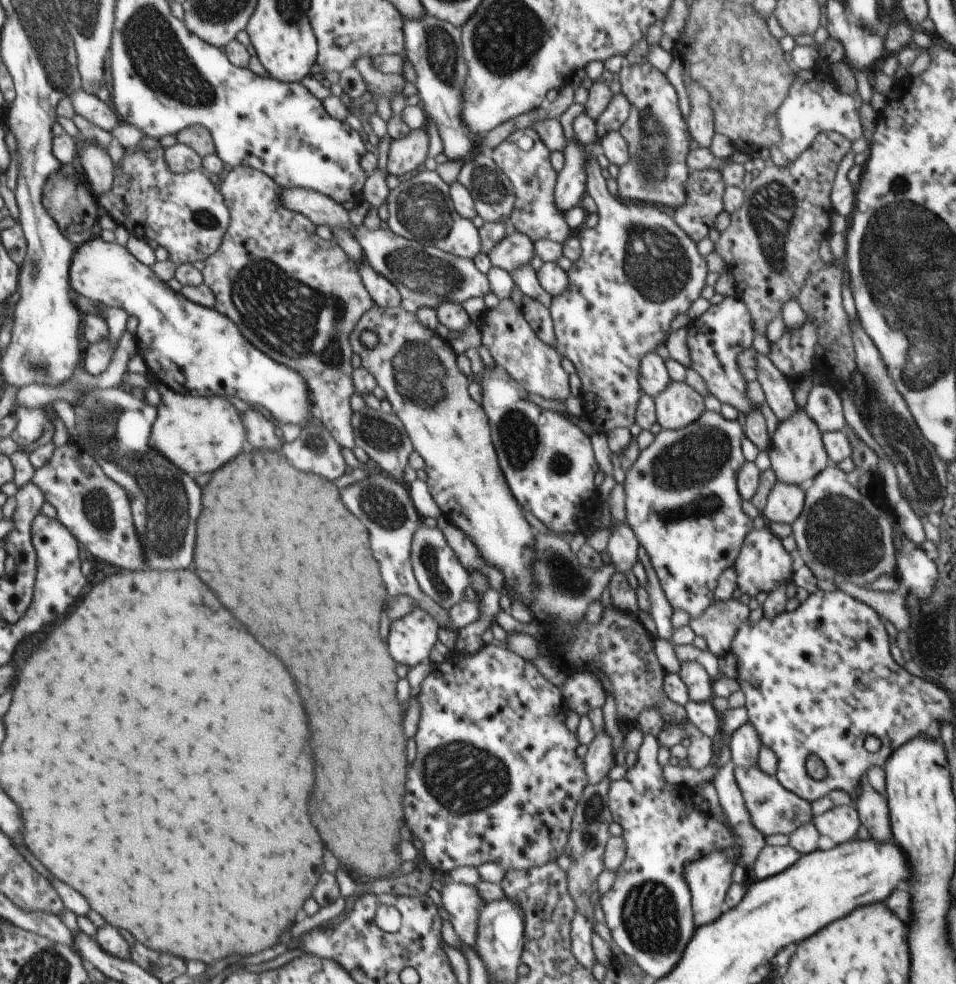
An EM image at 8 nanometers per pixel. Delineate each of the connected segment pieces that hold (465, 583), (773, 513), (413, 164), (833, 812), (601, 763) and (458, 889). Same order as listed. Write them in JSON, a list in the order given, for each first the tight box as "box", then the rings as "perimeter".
[{"box":[411,523,471,610],"perimeter":[[[420,523],[411,547],[411,564],[420,590],[444,610],[450,610],[464,600],[465,590],[471,586],[468,570],[460,564],[456,552],[450,548],[444,534],[437,527],[430,528]]]},{"box":[761,481,805,525],"perimeter":[[[777,481],[761,513],[771,523],[792,525],[804,509],[805,487]]]},{"box":[388,126,429,177],"perimeter":[[[426,126],[412,129],[400,140],[392,140],[388,152],[388,174],[401,177],[424,165],[429,137]]]},{"box":[812,805,861,844],"perimeter":[[[854,805],[838,806],[815,816],[812,823],[819,835],[826,835],[836,844],[852,840],[861,823]]]},{"box":[583,730,615,785],"perimeter":[[[606,730],[595,734],[594,740],[588,746],[588,751],[583,759],[584,774],[587,784],[596,785],[608,776],[608,772],[615,765],[615,756],[612,752],[612,738]]]},{"box":[440,882,484,949],"perimeter":[[[452,882],[444,883],[440,891],[442,908],[449,914],[449,921],[460,940],[472,949],[476,946],[476,928],[478,928],[478,912],[484,907],[474,886],[466,886]]]}]

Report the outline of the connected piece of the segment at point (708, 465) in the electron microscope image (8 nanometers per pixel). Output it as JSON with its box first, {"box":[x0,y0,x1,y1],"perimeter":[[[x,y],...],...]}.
{"box":[623,410,754,618],"perimeter":[[[704,410],[700,414],[697,422],[693,424],[688,424],[685,428],[680,428],[677,430],[662,429],[655,436],[654,442],[640,450],[638,455],[638,460],[632,464],[628,472],[626,472],[626,481],[623,484],[625,492],[625,514],[626,522],[632,528],[638,544],[643,546],[650,558],[650,566],[654,568],[656,576],[660,582],[660,587],[666,600],[670,604],[673,610],[683,610],[689,614],[691,618],[698,618],[702,616],[713,604],[714,590],[716,590],[716,584],[718,583],[718,576],[726,570],[726,568],[731,568],[734,565],[734,560],[738,558],[738,552],[742,548],[742,542],[746,538],[746,534],[750,530],[754,529],[753,520],[750,519],[742,510],[743,500],[738,494],[737,490],[737,472],[745,464],[745,458],[742,452],[742,440],[745,438],[745,432],[743,427],[738,422],[738,420],[727,420],[722,417],[722,414],[717,412],[710,412],[710,410]]]}

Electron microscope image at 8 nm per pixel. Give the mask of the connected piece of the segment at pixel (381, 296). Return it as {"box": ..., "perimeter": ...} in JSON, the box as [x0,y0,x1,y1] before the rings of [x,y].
{"box":[359,262,401,308],"perimeter":[[[365,262],[359,266],[359,274],[375,305],[380,308],[394,308],[401,305],[401,295],[396,286],[376,274]]]}

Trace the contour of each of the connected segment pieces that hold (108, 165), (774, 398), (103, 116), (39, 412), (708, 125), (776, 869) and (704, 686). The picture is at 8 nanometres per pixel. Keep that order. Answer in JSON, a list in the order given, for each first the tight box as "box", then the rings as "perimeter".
[{"box":[77,140,112,199],"perimeter":[[[81,140],[77,153],[80,156],[80,164],[84,169],[86,184],[90,192],[99,199],[102,195],[108,196],[108,190],[112,188],[112,158],[108,156],[107,150]]]},{"box":[756,353,798,421],"perimeter":[[[759,353],[756,354],[756,374],[766,396],[766,403],[778,421],[790,418],[798,410],[790,381],[783,377],[768,357]]]},{"box":[70,89,121,131],"perimeter":[[[79,89],[77,92],[72,92],[70,100],[76,114],[80,114],[82,118],[86,118],[88,122],[102,128],[102,130],[110,131],[121,124],[112,105],[110,103],[104,104],[94,94],[88,94],[88,92]]]},{"box":[11,408,51,447],"perimeter":[[[18,408],[13,409],[17,417],[17,429],[11,436],[19,447],[29,446],[39,440],[51,424],[48,414],[42,408]]]},{"box":[687,82,715,148],"perimeter":[[[692,82],[687,88],[687,93],[691,105],[687,122],[690,135],[700,148],[709,148],[715,134],[714,114],[712,114],[710,100],[708,100],[710,94],[698,82]]]},{"box":[752,845,801,881],"perimeter":[[[788,845],[765,846],[752,866],[756,881],[765,880],[782,873],[782,870],[790,868],[800,858],[801,855]]]},{"box":[678,662,713,702],"perimeter":[[[680,662],[678,672],[682,682],[686,684],[689,693],[689,700],[693,702],[712,702],[713,680],[706,673],[706,670],[698,662]]]}]

